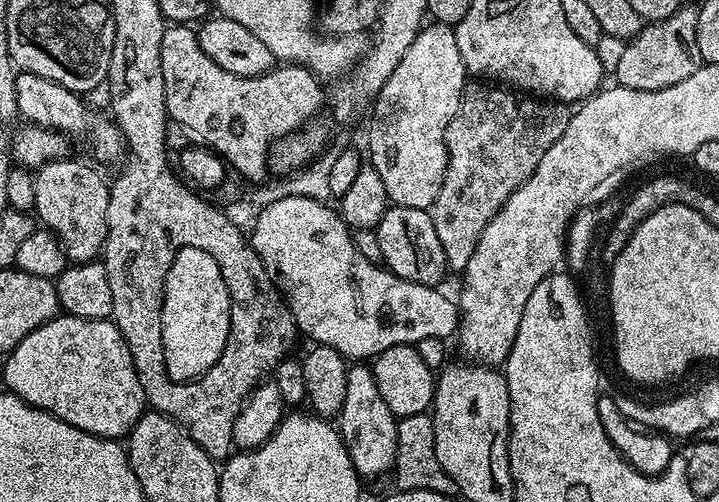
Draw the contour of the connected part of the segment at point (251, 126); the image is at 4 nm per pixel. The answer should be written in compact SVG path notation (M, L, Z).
M174 24L165 27L162 34L162 82L164 83L164 101L166 102L166 110L168 111L168 119L173 125L181 124L184 128L189 128L196 135L197 141L203 142L207 147L213 148L220 156L224 157L229 169L233 173L237 172L240 176L252 180L248 182L260 182L267 172L270 172L270 153L272 145L283 136L290 136L293 132L299 132L305 127L307 116L316 116L320 112L320 107L324 104L324 92L320 89L321 81L316 73L311 72L309 68L305 68L302 64L294 64L291 62L281 63L272 69L271 72L262 74L258 78L242 78L238 74L230 74L230 70L222 70L222 66L218 66L218 62L206 58L206 54L202 50L202 46L198 42L196 32L189 25Z

